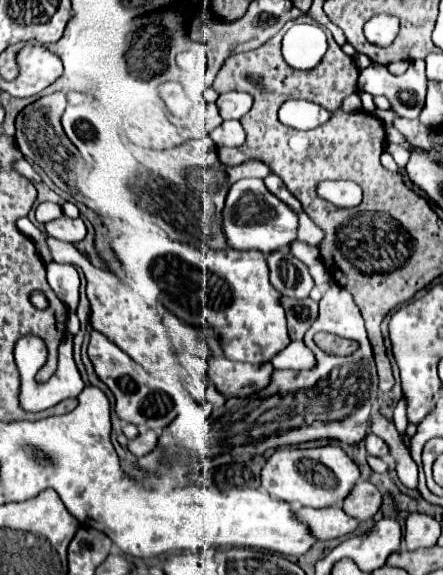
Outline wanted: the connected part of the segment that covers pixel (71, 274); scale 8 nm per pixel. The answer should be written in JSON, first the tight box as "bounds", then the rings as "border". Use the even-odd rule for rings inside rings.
{"bounds":[48,263,78,313],"border":[[[48,263],[48,285],[56,293],[56,297],[66,305],[69,313],[74,313],[78,307],[78,271],[74,265],[62,265],[62,263]]]}

